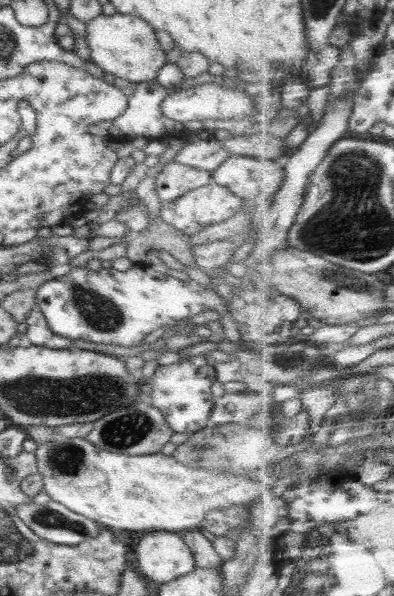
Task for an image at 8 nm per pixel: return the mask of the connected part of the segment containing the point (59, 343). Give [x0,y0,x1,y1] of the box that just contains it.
[24,307,74,349]

